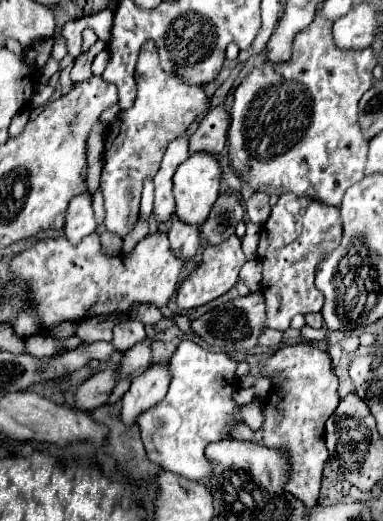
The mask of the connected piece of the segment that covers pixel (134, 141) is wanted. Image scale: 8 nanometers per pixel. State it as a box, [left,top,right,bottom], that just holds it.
[100,41,210,239]

